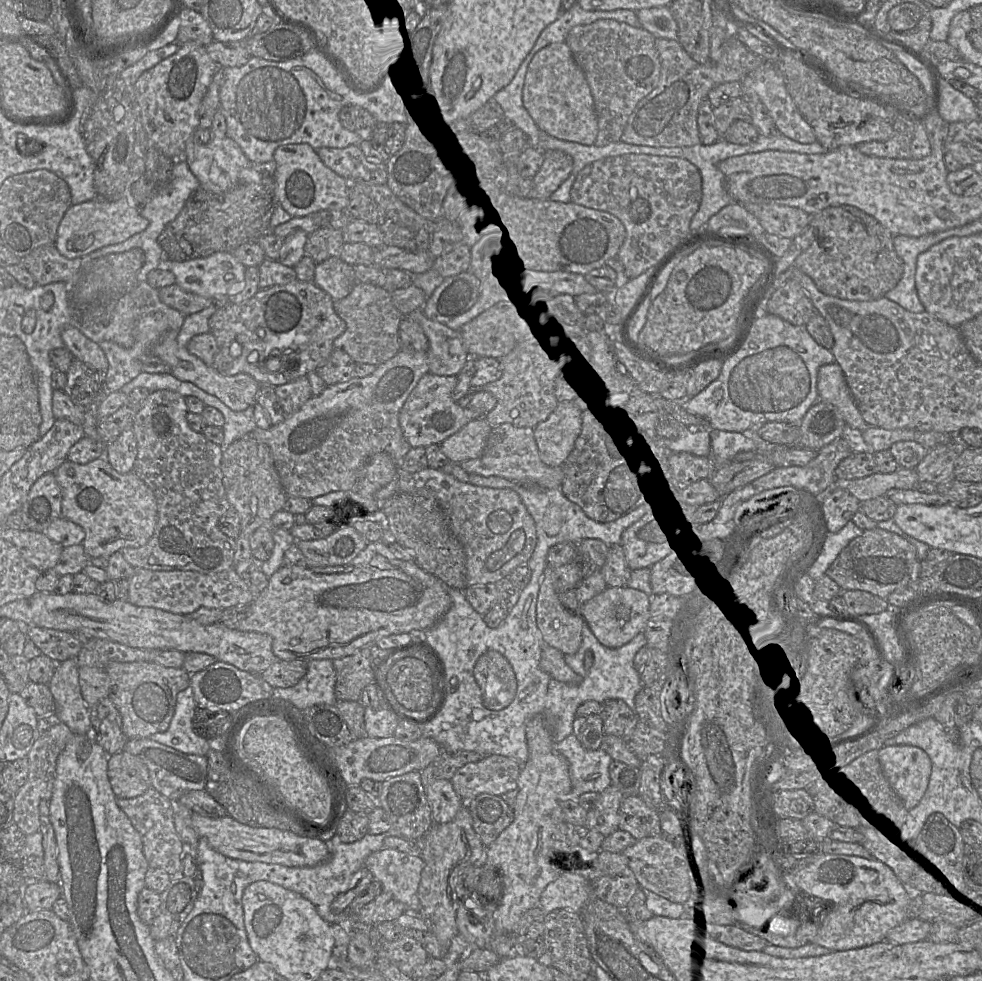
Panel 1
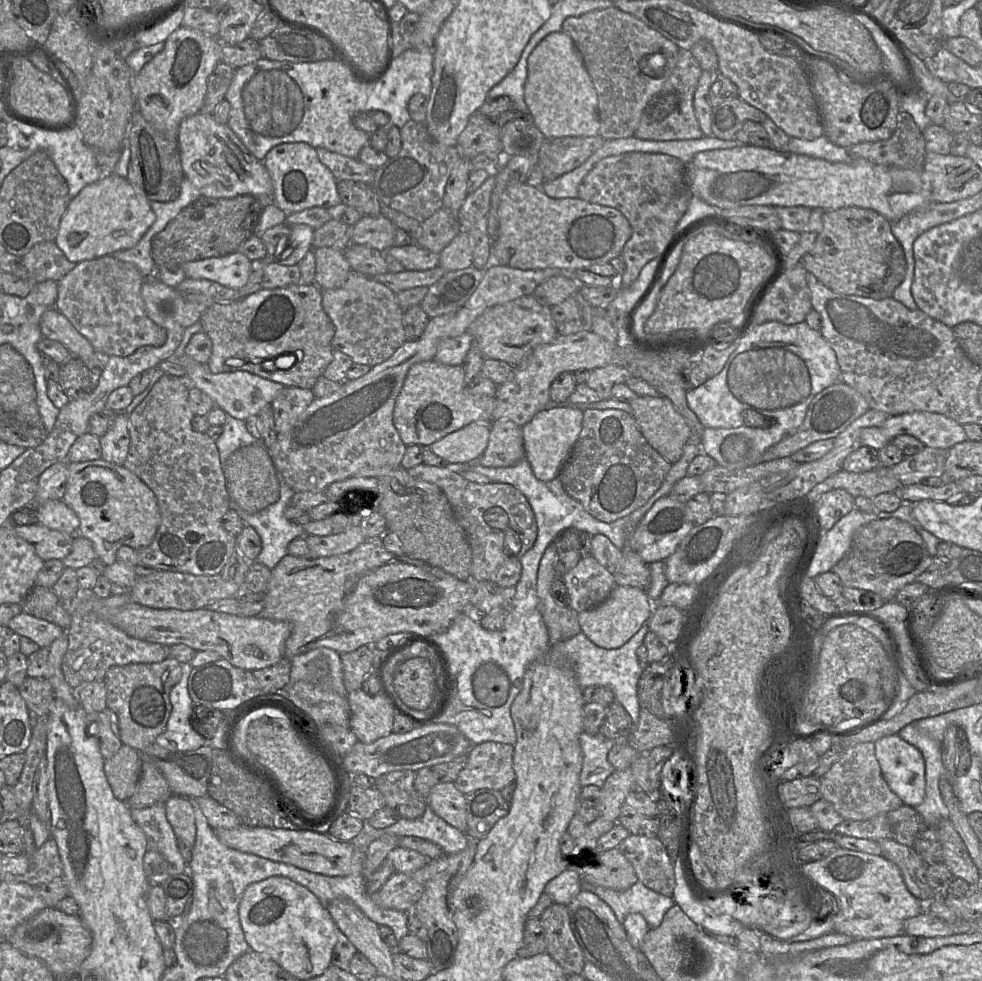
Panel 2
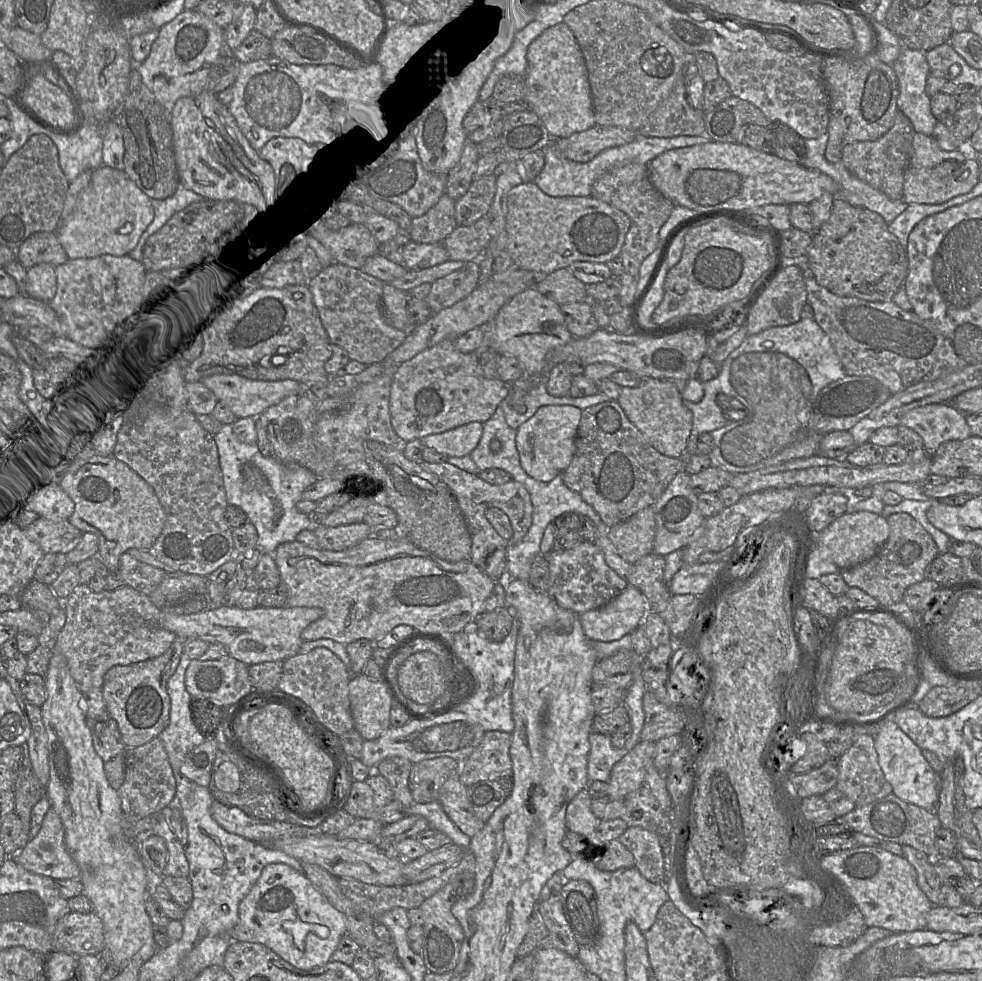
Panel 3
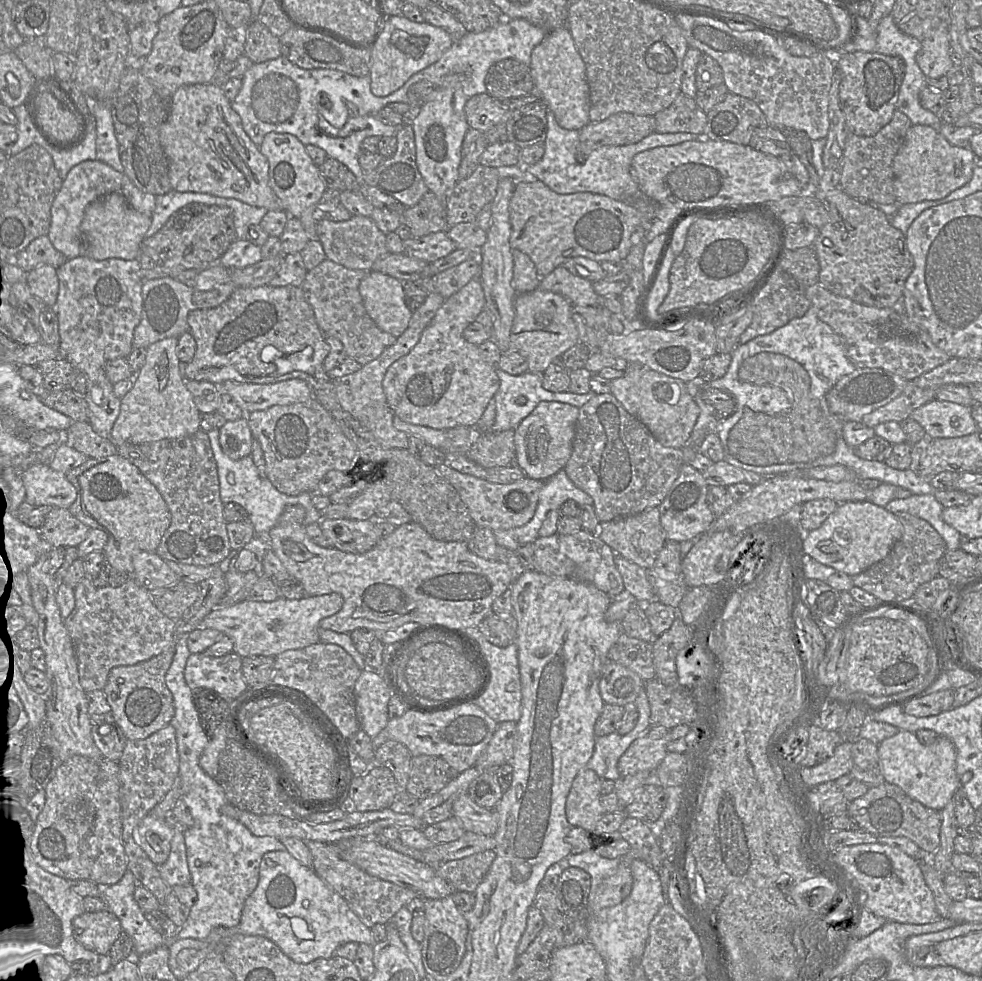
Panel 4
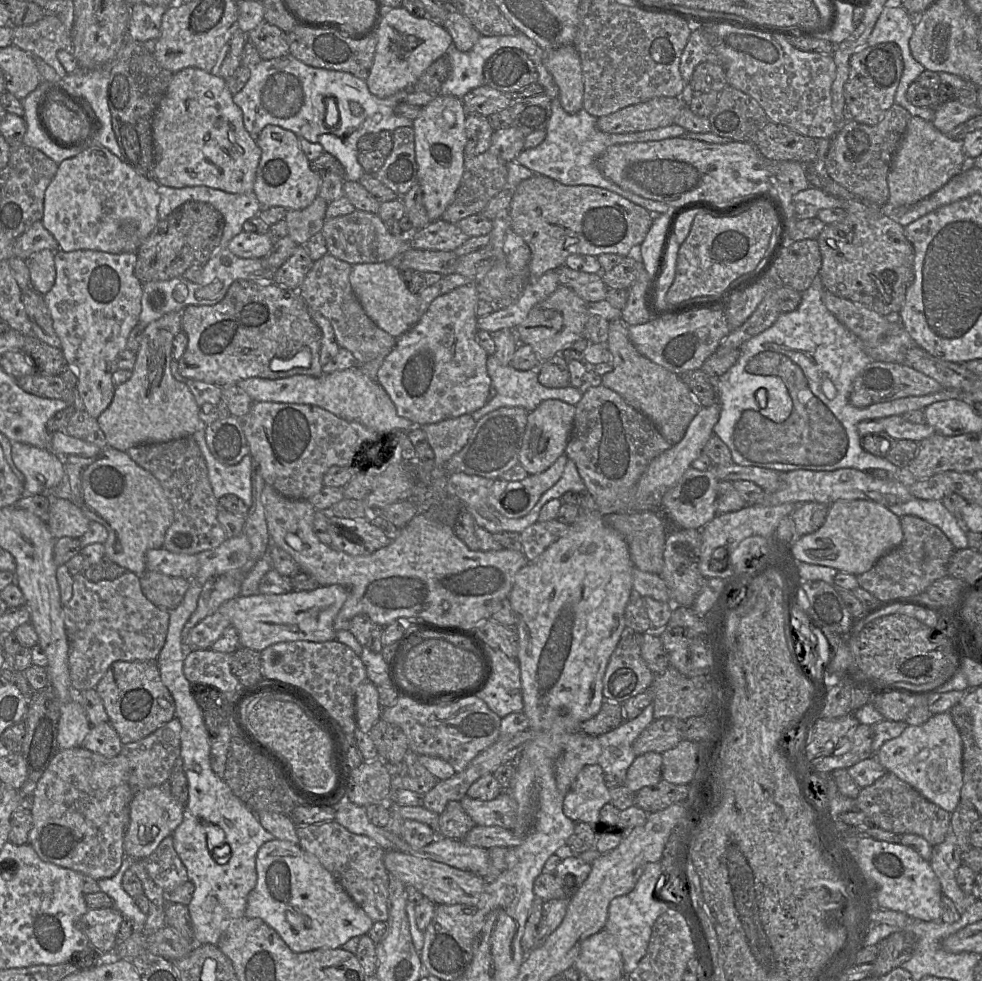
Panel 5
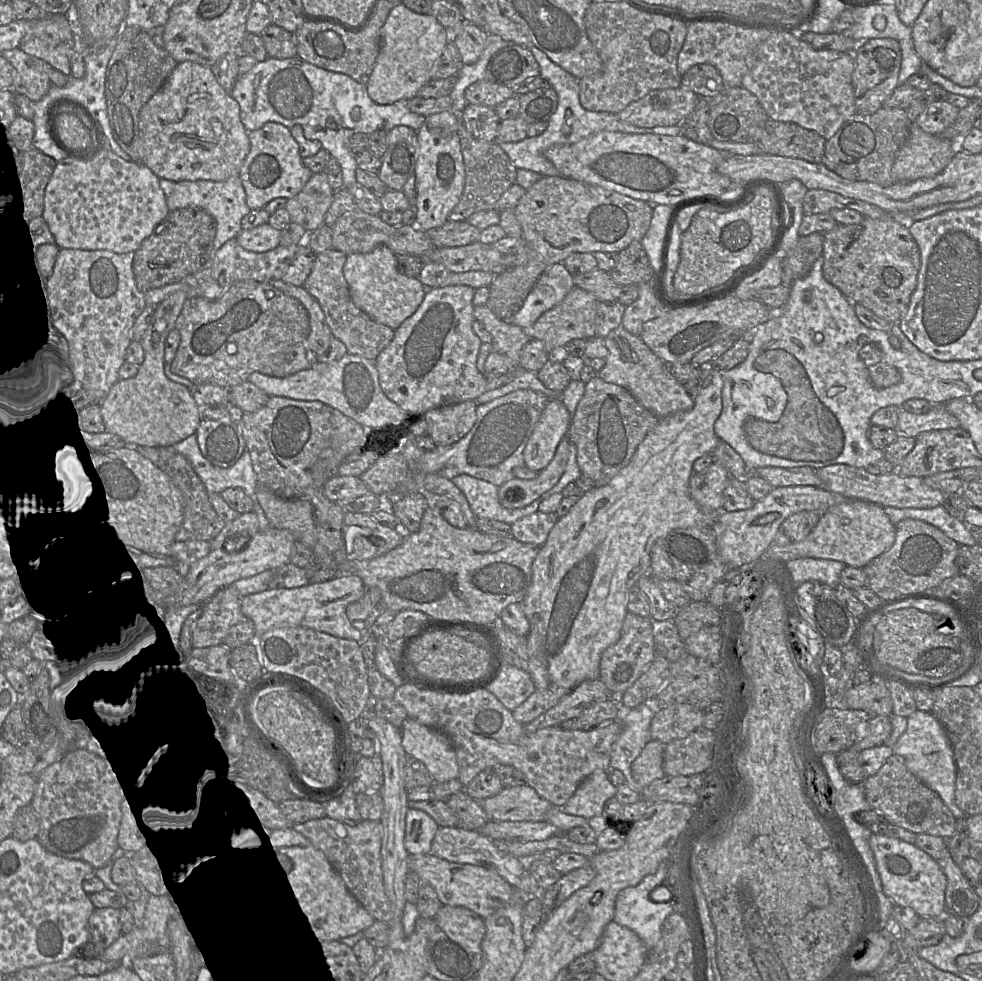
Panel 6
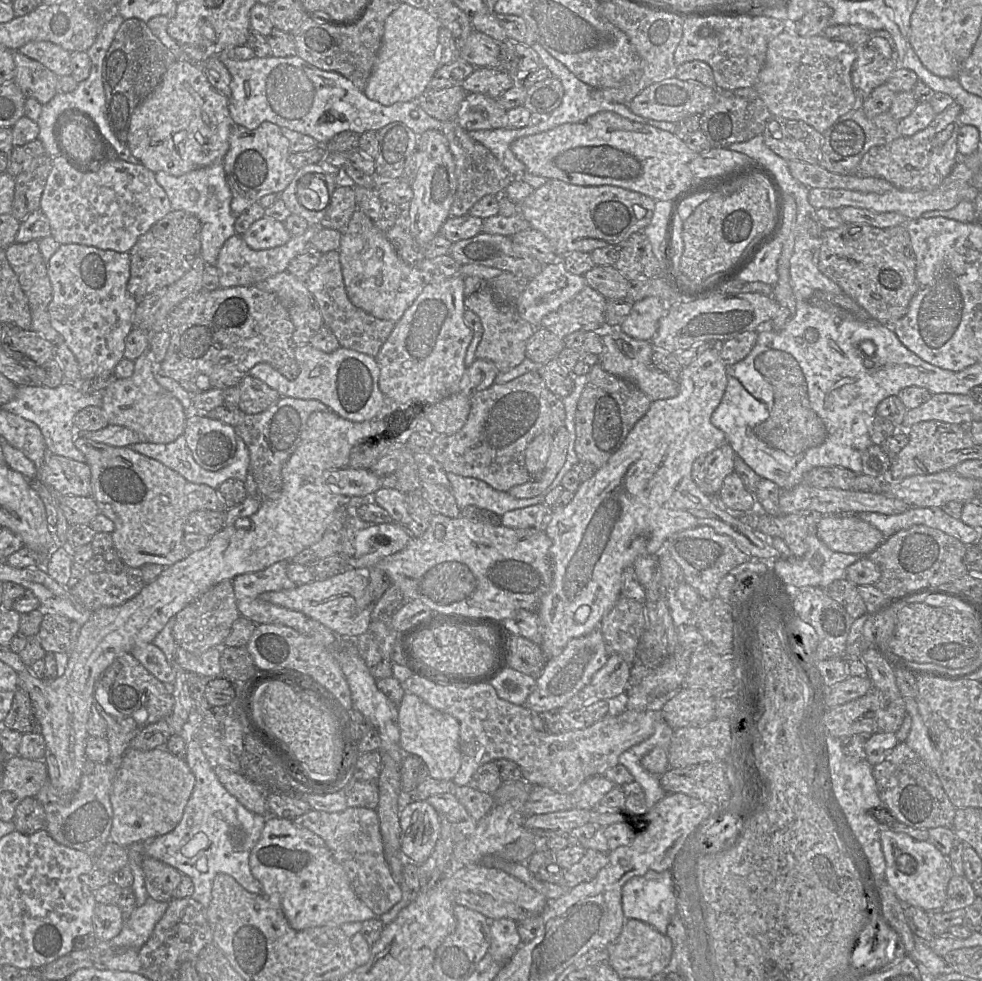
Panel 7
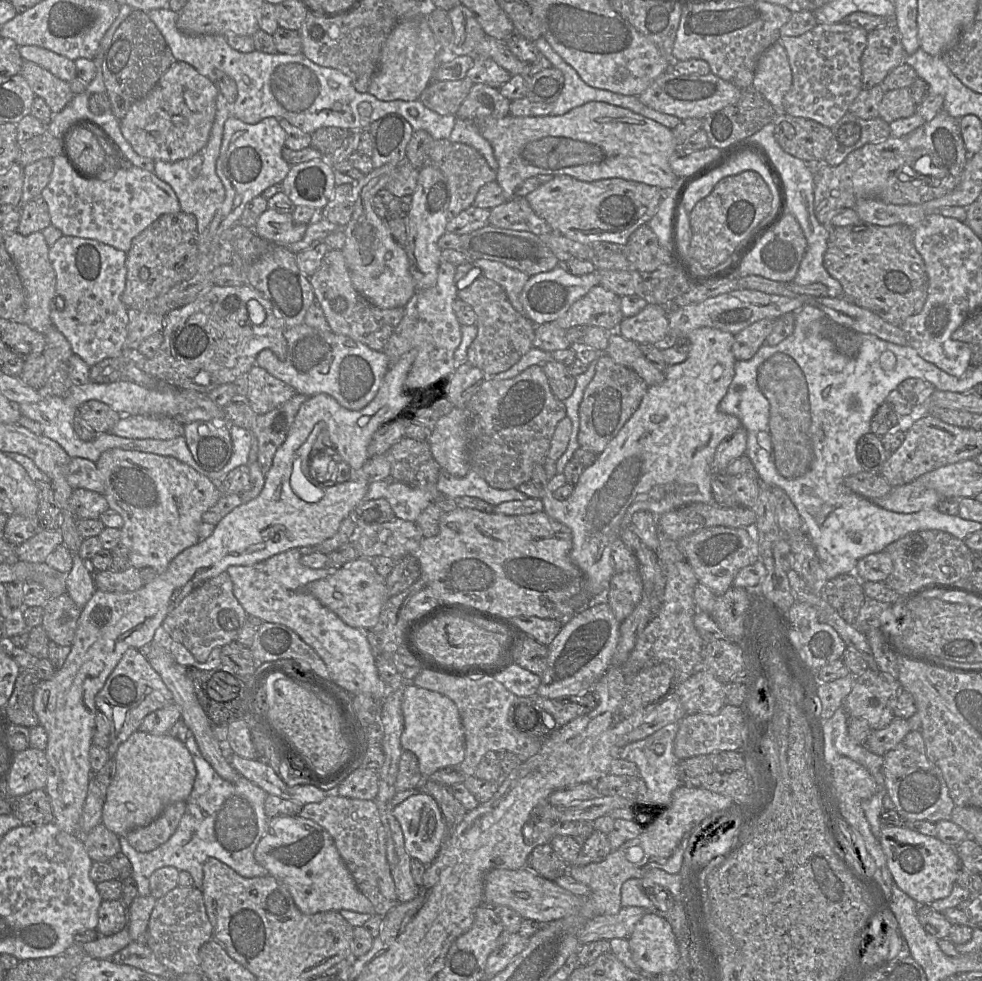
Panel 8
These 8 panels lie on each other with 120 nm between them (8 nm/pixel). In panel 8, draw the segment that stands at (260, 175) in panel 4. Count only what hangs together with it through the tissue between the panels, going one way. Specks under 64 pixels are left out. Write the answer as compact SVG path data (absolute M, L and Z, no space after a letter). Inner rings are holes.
M176 61L144 98L120 120L125 139L141 156L176 162L197 154L208 142L217 110L218 87L193 66Z

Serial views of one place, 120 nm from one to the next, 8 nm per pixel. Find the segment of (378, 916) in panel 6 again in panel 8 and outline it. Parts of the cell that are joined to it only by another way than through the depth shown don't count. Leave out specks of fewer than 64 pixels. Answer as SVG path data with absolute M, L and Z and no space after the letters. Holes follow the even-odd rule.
M340 795L327 796L320 802L305 804L299 816L315 821L330 833L358 889L370 900L375 913L384 916L399 903L386 856L386 832L375 800L347 798Z

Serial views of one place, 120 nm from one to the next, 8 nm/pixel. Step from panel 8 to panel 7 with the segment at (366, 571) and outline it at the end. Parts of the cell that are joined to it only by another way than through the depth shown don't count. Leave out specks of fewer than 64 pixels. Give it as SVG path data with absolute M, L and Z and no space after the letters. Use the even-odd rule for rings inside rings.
M347 568L344 571L322 580L298 585L293 589L267 591L260 599L290 610L298 611L319 621L342 639L355 639L366 632L371 623L374 607L371 587L365 570Z

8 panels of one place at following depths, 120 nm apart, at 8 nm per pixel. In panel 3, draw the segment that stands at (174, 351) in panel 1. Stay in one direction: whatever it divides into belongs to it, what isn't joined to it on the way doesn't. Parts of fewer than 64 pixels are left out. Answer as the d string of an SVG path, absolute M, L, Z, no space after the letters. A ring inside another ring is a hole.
M214 374L201 379L201 382L213 392L218 401L223 402L232 411L236 418L257 418L270 406L279 403L291 394L297 393L302 385L292 379L261 381L236 374Z

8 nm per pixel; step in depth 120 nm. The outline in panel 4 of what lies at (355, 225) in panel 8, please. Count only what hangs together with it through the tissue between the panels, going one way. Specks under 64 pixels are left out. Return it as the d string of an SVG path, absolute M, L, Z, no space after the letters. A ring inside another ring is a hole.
M369 270L359 292L368 315L382 331L397 338L408 328L413 311L405 303L401 280Z

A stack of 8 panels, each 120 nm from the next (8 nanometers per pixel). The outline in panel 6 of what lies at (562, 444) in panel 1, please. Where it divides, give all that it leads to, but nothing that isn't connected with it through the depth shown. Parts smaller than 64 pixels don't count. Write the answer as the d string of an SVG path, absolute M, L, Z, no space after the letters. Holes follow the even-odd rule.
M551 398L525 446L524 464L540 472L553 459L560 441L567 437L572 417L560 398Z

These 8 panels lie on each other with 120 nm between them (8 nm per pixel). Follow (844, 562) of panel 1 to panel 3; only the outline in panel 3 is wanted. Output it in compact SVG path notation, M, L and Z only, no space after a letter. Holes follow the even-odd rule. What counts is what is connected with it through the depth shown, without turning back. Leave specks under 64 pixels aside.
M894 513L887 517L890 532L878 552L869 560L840 573L848 587L856 587L880 604L891 605L902 601L905 590L928 578L928 567L938 555L932 536L908 513Z

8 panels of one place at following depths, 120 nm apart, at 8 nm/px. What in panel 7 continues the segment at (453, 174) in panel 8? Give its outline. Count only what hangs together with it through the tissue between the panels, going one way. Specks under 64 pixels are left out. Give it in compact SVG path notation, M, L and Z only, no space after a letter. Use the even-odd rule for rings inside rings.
M456 118L443 122L441 132L448 140L457 178L457 189L449 211L450 217L468 214L471 207L485 195L499 196L515 179L488 148L470 137L468 131L458 124Z

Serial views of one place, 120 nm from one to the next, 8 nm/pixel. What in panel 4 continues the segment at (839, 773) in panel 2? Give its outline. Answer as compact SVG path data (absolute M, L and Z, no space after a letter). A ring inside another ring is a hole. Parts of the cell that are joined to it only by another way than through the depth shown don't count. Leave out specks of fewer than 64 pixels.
M859 738L853 742L853 767L850 774L869 787L885 782L877 750L878 744L868 739Z

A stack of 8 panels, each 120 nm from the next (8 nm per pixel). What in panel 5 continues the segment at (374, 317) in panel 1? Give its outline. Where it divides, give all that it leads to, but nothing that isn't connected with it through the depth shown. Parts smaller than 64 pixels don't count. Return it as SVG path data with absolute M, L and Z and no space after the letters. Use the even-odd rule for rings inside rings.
M327 253L314 262L297 291L309 309L316 310L330 322L339 346L350 351L361 365L384 351L391 351L397 339L377 326L365 313L351 287L351 269L351 264Z

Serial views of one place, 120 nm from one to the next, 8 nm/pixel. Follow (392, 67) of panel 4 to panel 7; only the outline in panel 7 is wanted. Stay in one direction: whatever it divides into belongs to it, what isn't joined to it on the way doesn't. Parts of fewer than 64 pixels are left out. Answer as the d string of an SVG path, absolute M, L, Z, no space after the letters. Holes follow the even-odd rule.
M401 3L386 19L384 34L364 93L382 105L415 100L440 67L438 34L441 24L429 9Z

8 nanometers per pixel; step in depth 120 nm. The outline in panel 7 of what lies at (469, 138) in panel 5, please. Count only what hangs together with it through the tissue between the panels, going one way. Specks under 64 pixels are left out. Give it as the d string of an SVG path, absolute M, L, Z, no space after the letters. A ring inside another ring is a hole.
M468 93L456 115L458 124L467 131L505 127L507 110L498 99L481 93Z

